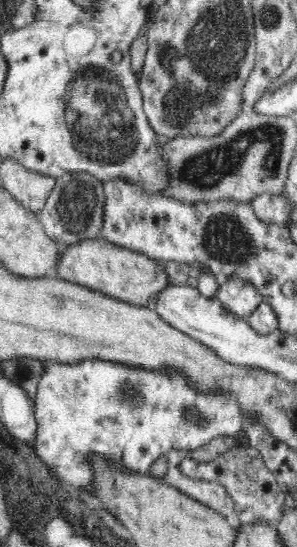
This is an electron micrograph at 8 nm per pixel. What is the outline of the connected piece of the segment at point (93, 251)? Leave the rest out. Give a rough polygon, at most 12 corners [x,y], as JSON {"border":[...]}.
{"border":[[100,238],[63,249],[55,276],[153,308],[162,262]]}

